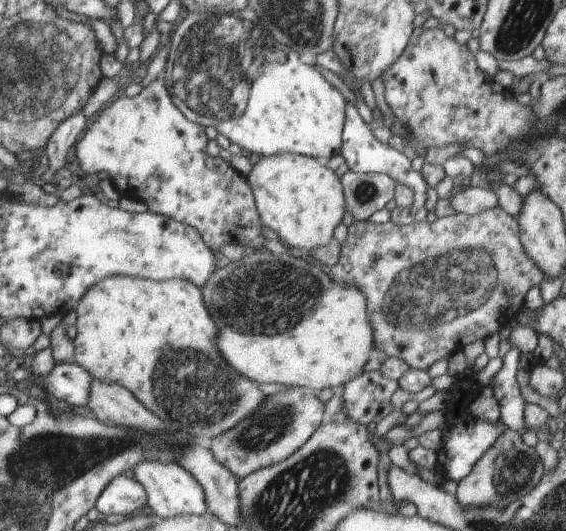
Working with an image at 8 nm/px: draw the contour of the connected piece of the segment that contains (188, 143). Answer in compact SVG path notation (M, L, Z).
M163 66L157 79L136 96L116 99L110 107L99 113L75 147L81 169L87 176L106 172L120 196L143 201L148 210L197 228L215 252L219 253L222 246L232 243L242 245L247 251L265 249L267 239L261 228L263 222L260 220L251 183L224 158L208 155L206 128L189 119L172 102L163 80L165 68Z

